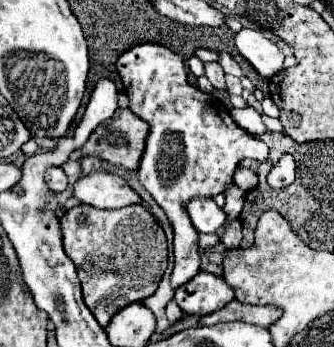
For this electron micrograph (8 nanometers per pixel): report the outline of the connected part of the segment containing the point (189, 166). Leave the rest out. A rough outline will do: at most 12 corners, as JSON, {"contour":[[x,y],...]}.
{"contour":[[155,43],[117,59],[149,125],[137,177],[173,225],[177,289],[199,273],[187,203],[269,147]]}

